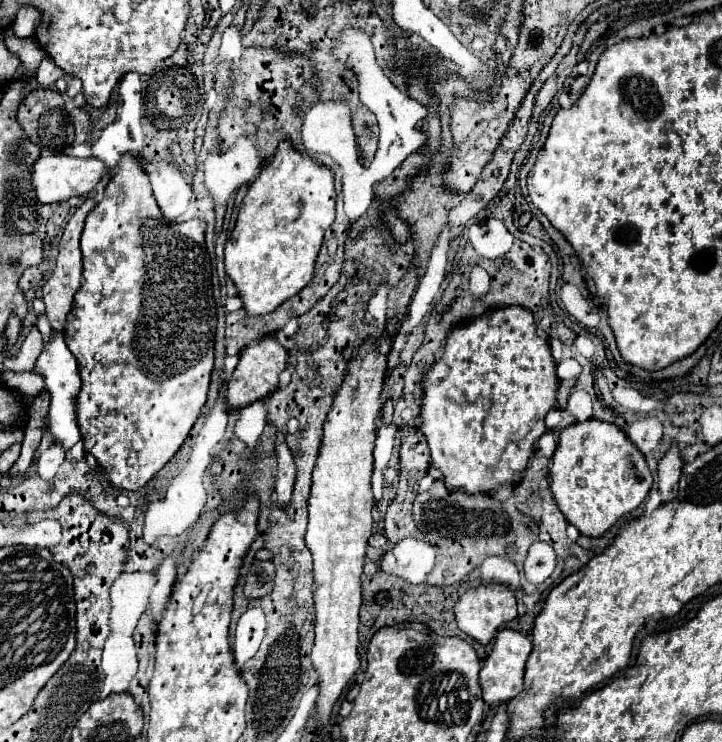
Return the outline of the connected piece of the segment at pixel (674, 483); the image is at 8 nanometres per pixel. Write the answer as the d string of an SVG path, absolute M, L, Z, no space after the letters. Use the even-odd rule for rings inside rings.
M672 446L664 458L658 462L658 488L662 494L662 502L670 502L676 492L678 492L678 480L680 480L680 472L682 472L682 456L678 446Z

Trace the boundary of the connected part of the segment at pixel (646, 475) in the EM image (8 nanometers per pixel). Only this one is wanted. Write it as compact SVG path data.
M594 418L566 426L560 432L548 478L560 512L580 534L590 538L602 536L614 522L634 512L654 482L644 454L630 442L626 432L616 424Z

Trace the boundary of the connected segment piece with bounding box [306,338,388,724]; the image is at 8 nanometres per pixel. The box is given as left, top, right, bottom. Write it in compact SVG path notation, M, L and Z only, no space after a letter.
M366 338L356 352L356 358L348 362L348 370L344 376L344 382L340 384L340 390L334 396L332 408L324 422L324 434L322 444L318 450L316 466L312 470L312 492L308 498L308 512L310 522L306 530L306 546L312 552L314 562L314 648L312 648L312 662L318 672L320 680L320 696L318 696L318 724L328 722L332 706L340 698L344 686L354 676L354 672L360 668L358 658L358 612L362 604L360 596L360 574L364 566L364 556L368 548L368 538L372 536L372 510L374 510L374 496L370 488L370 476L374 470L374 440L376 440L376 420L382 408L382 390L384 390L384 378L388 370L388 352L380 352L380 342L376 338Z

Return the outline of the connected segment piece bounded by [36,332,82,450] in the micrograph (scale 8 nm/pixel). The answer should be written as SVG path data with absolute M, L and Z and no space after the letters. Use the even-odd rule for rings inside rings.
M52 332L50 344L44 346L44 350L36 362L36 372L44 376L46 390L52 394L52 404L50 404L50 412L48 412L48 428L50 428L54 440L60 442L64 446L64 450L70 450L78 440L82 440L82 434L76 424L76 398L80 392L80 372L78 372L76 358L68 350L64 336L60 332Z

